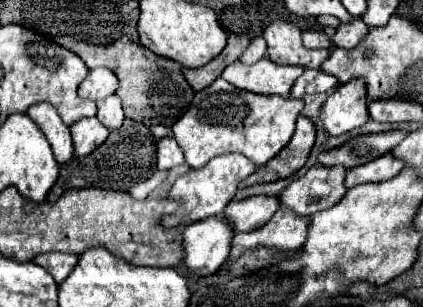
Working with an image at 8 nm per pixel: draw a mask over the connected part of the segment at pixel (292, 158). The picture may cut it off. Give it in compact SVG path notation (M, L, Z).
M300 115L294 137L286 145L286 149L282 149L282 153L278 153L278 157L270 159L266 165L258 167L250 177L246 177L246 181L242 185L270 183L270 181L286 179L286 177L294 175L300 167L304 167L304 163L314 147L314 139L316 139L316 125L312 123L312 119Z

